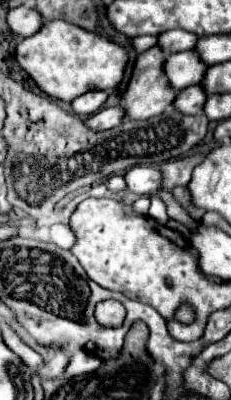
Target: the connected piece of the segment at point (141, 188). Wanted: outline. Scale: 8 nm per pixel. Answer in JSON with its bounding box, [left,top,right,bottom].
[125,167,161,195]

